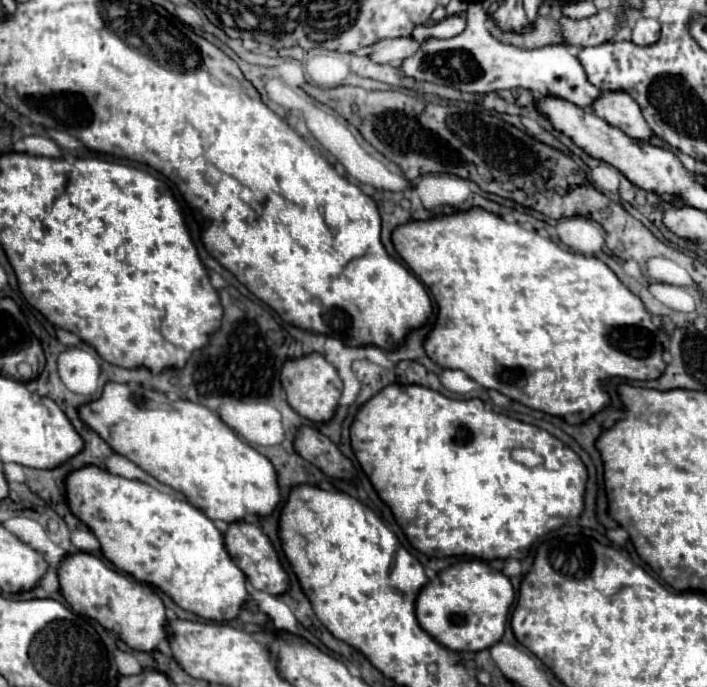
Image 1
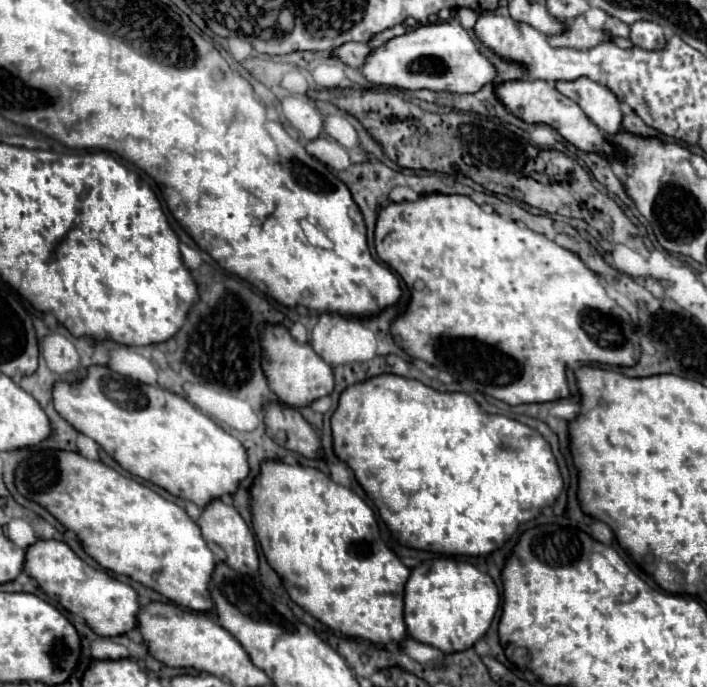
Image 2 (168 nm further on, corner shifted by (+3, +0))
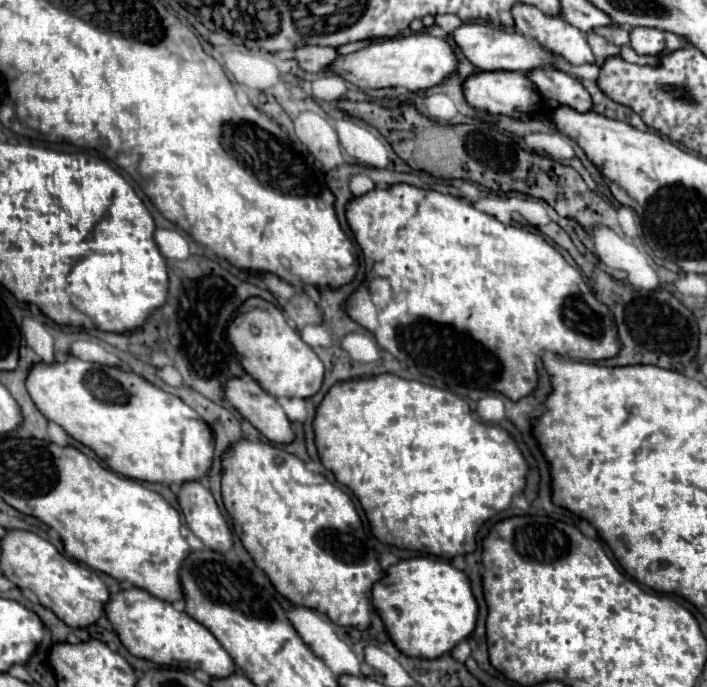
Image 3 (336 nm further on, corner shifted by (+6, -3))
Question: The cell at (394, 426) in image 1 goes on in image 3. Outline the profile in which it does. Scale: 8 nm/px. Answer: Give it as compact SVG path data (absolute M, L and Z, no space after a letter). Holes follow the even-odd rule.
M395 374L337 382L317 408L313 430L323 466L359 498L375 538L443 560L475 552L479 528L511 508L529 474L529 464L507 430L481 422L457 394Z

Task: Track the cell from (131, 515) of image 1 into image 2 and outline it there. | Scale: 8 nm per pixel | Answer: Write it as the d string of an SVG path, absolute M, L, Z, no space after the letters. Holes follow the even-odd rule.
M34 449L16 465L14 485L26 499L40 503L66 529L74 531L84 551L104 569L128 575L192 611L214 607L208 583L216 561L202 539L200 527L182 507L154 493L148 485L120 475L102 461L60 449ZM54 461L58 469L56 483Z

